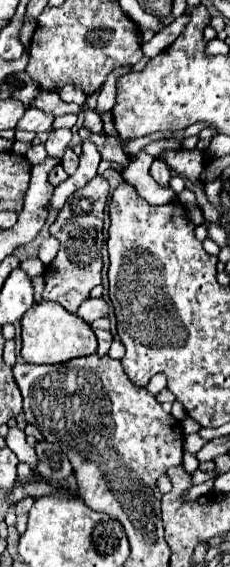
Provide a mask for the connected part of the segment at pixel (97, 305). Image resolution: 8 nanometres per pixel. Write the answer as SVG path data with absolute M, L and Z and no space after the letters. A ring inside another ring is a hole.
M87 299L77 309L77 317L81 317L87 323L93 323L99 317L107 317L107 313L109 313L109 307L103 299Z

